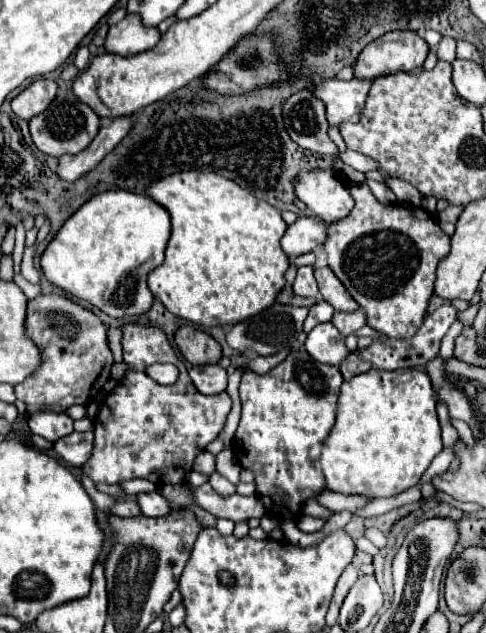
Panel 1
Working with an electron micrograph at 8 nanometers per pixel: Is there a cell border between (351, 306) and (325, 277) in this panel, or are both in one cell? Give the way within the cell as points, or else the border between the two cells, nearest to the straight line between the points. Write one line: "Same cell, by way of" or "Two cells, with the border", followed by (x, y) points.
Same cell, by way of (335, 294)

